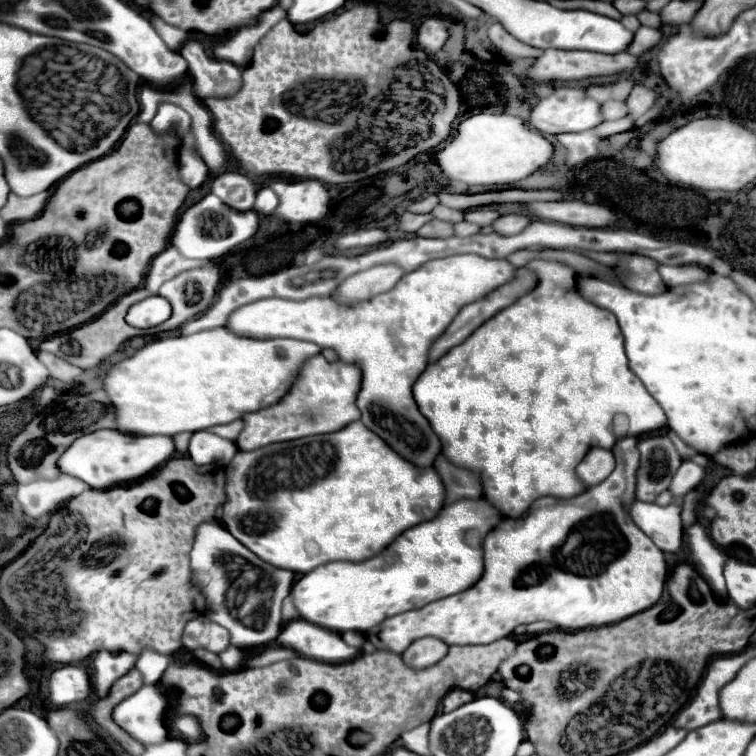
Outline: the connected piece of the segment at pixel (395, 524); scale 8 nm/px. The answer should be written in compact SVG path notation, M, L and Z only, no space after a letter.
M353 421L341 431L327 435L273 443L255 451L239 451L227 465L225 491L227 503L223 505L223 521L227 531L263 561L301 575L323 563L365 561L381 553L405 529L433 519L445 501L445 485L435 467L413 469L413 465L401 461L381 437L365 429L361 421Z

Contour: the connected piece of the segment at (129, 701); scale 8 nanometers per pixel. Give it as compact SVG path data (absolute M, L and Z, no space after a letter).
M143 685L135 695L127 697L115 707L113 719L117 721L117 725L121 725L129 735L133 735L143 745L153 745L167 739L167 727L165 727L167 707L169 707L169 697L161 685Z

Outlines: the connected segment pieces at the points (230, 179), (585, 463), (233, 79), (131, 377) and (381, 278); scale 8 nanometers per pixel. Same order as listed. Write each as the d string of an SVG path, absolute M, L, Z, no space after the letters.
M223 173L213 179L211 193L221 197L229 207L243 212L253 207L257 189L253 181L241 173Z
M595 447L591 449L585 459L577 465L577 477L585 487L597 485L603 479L609 477L609 473L615 469L615 457L611 451Z
M189 39L179 53L189 63L193 81L191 93L199 101L205 101L209 97L233 97L241 89L241 67L227 61L211 59L199 41Z
M217 327L217 329L209 329L209 331L201 331L195 335L181 335L181 337L165 337L159 341L153 341L145 347L141 347L133 357L119 361L117 365L113 365L105 377L105 391L109 393L109 399L113 401L115 409L117 409L117 429L123 433L131 433L131 431L139 431L141 435L177 435L183 431L201 431L201 429L209 429L215 425L225 425L231 423L235 419L241 419L247 413L265 409L267 405L273 405L277 401L281 401L281 397L285 393L289 393L291 385L296 379L303 363L311 357L315 357L317 353L321 353L321 349L315 343L307 343L307 341L299 341L299 339L249 339L249 337L239 337L235 335L231 329L227 327Z
M377 265L373 269L367 269L367 271L361 271L361 273L347 277L347 281L343 281L331 297L339 303L353 303L353 301L371 299L379 293L393 289L393 285L403 275L405 275L405 271L399 265Z

